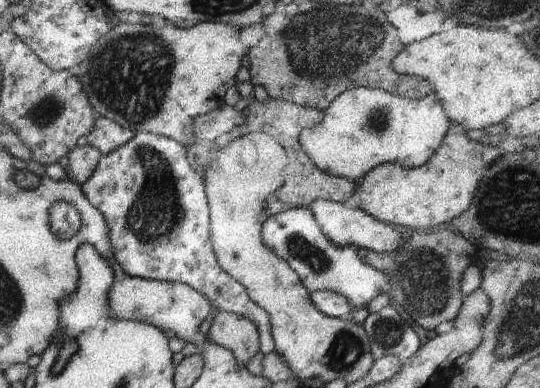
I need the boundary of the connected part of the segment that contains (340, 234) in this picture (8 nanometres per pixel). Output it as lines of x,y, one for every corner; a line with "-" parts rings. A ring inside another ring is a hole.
319,199
312,202
308,209
312,210
317,222
324,228
325,234
337,246
351,246
353,244
353,246
357,246
358,248
384,253
397,252
401,248
401,244
403,244
403,238
401,238
399,228
385,224
377,220
377,218
373,218
370,214
363,212
363,210
353,207
349,203
341,204

